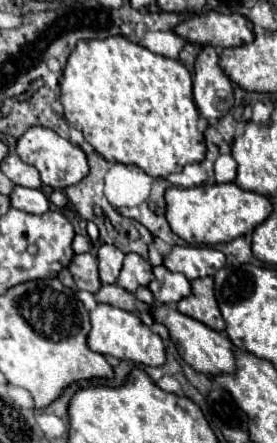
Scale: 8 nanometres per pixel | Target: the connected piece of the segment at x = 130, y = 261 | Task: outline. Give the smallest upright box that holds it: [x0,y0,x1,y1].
[117,252,153,292]

